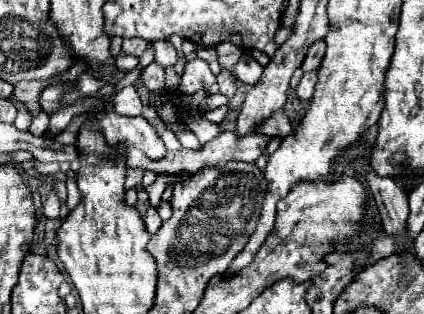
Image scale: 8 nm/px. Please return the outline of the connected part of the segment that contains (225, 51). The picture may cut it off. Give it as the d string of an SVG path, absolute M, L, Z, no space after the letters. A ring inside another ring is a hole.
M220 43L220 45L216 47L216 51L218 51L220 67L222 67L222 69L228 69L228 71L232 71L232 67L238 63L238 59L240 59L240 55L242 55L240 47L236 47L234 43Z

